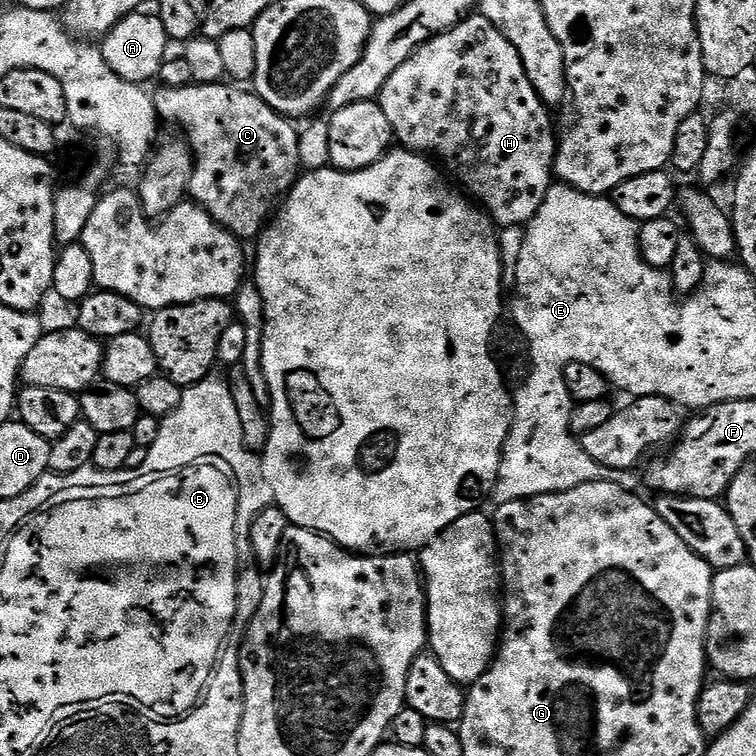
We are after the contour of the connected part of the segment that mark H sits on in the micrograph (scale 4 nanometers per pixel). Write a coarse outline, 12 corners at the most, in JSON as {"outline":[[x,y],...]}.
{"outline":[[469,15],[386,78],[395,143],[501,229],[554,183],[518,50]]}

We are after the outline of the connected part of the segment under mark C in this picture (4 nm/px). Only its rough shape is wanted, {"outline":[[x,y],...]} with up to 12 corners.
{"outline":[[228,82],[157,87],[188,196],[255,241],[302,172],[301,133]]}

